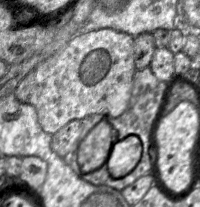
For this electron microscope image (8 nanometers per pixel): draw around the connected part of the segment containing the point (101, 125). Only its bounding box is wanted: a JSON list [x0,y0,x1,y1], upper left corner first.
[78,121,116,172]

